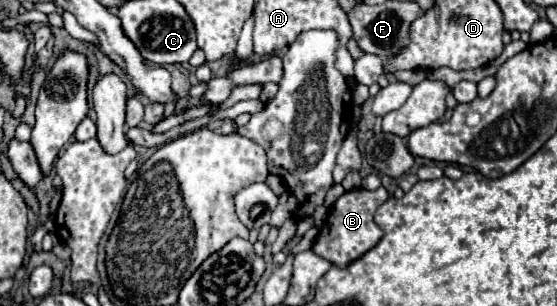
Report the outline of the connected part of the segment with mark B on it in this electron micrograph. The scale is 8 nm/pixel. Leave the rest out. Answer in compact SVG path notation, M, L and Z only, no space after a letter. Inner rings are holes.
M378 187L376 191L368 189L352 189L346 191L338 201L330 207L328 219L320 227L320 233L316 237L316 243L312 245L312 251L320 257L328 259L330 263L344 267L364 255L368 249L372 249L382 239L382 229L374 223L374 211L388 199L388 193L384 187Z

